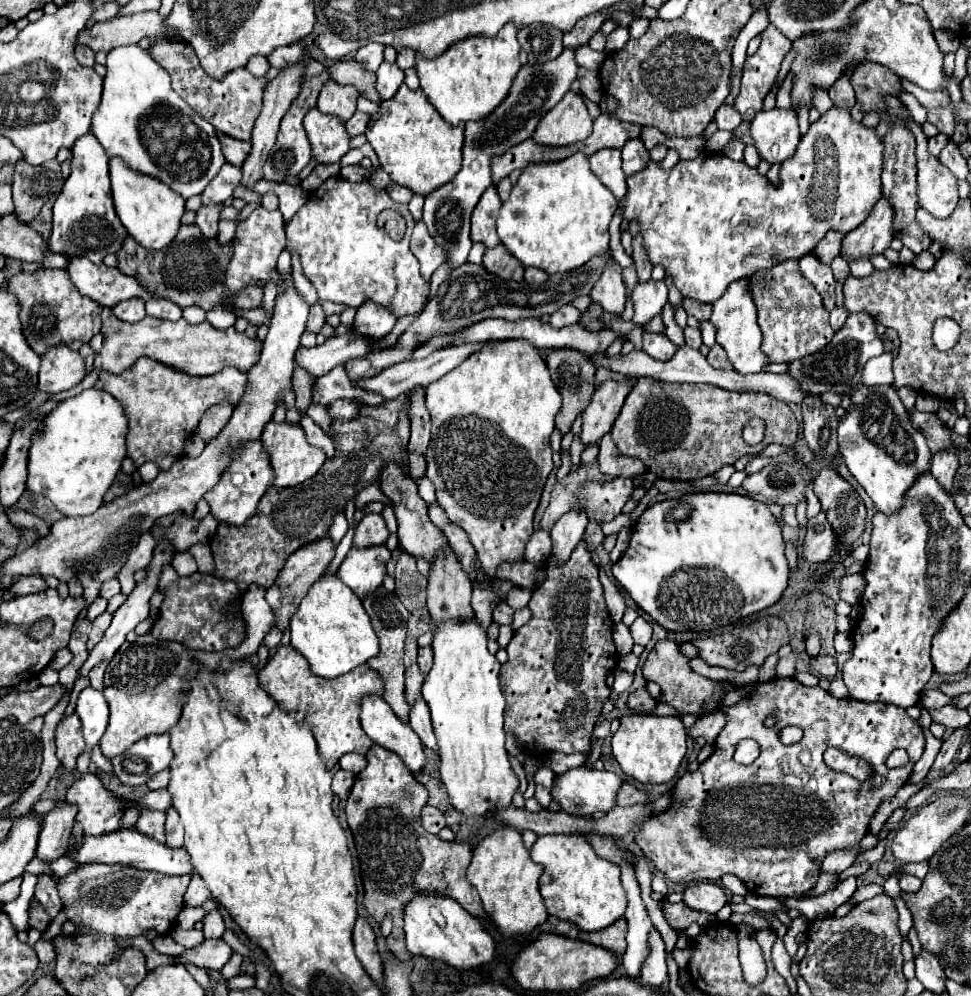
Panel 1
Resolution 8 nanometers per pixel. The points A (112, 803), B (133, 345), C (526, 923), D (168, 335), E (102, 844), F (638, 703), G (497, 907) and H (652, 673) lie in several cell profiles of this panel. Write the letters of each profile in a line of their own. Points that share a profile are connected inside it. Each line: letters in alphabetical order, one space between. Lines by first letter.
A
B D
C G
E
F
H

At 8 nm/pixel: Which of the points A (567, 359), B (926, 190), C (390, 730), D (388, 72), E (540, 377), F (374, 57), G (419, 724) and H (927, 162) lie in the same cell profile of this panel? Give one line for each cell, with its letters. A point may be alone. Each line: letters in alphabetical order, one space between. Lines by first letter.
A
B H
C
D
E
F
G

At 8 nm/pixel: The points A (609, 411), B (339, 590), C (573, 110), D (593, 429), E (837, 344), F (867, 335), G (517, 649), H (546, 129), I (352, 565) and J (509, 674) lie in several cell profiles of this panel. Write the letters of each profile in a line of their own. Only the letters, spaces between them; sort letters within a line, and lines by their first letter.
A D
B
C H
E F
G J
I

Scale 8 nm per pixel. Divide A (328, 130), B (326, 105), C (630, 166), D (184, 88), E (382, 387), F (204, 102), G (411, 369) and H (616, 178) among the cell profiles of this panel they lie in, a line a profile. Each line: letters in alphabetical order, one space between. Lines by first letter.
A
B
C
D F
E G
H

